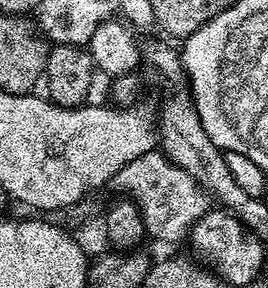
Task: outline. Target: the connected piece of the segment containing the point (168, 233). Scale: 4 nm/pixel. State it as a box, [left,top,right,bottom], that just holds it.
[114,150,210,244]

